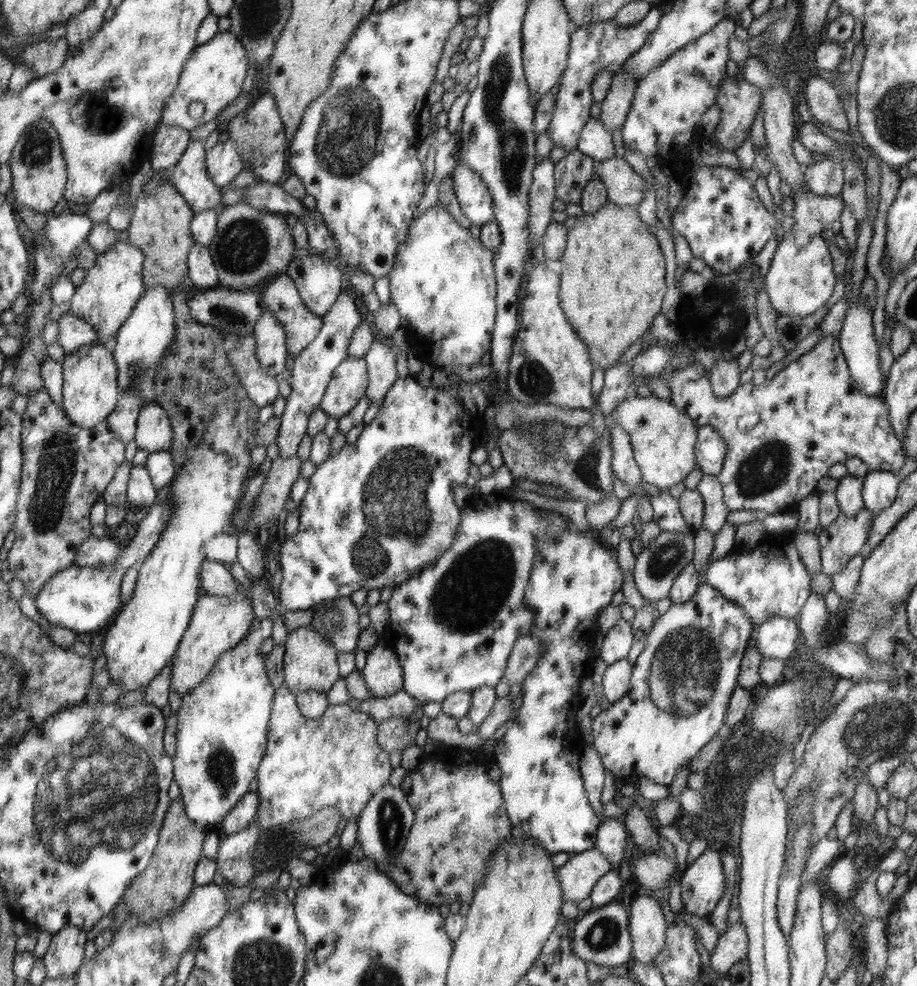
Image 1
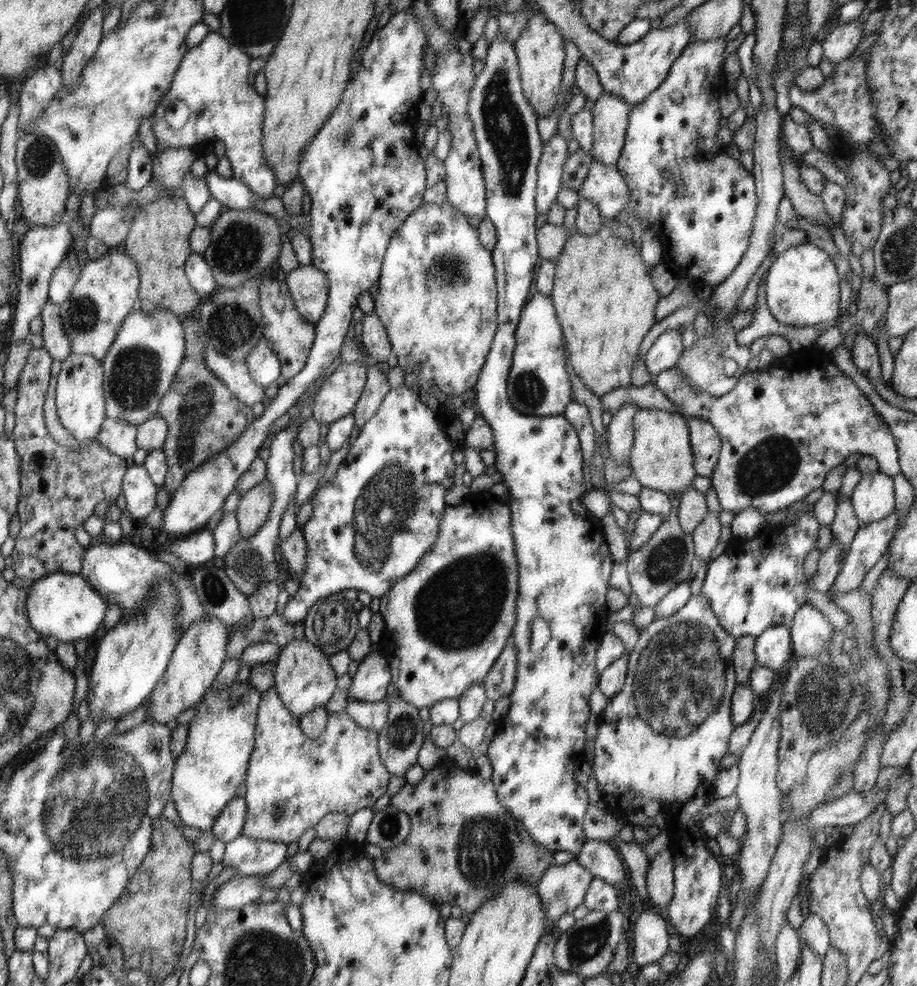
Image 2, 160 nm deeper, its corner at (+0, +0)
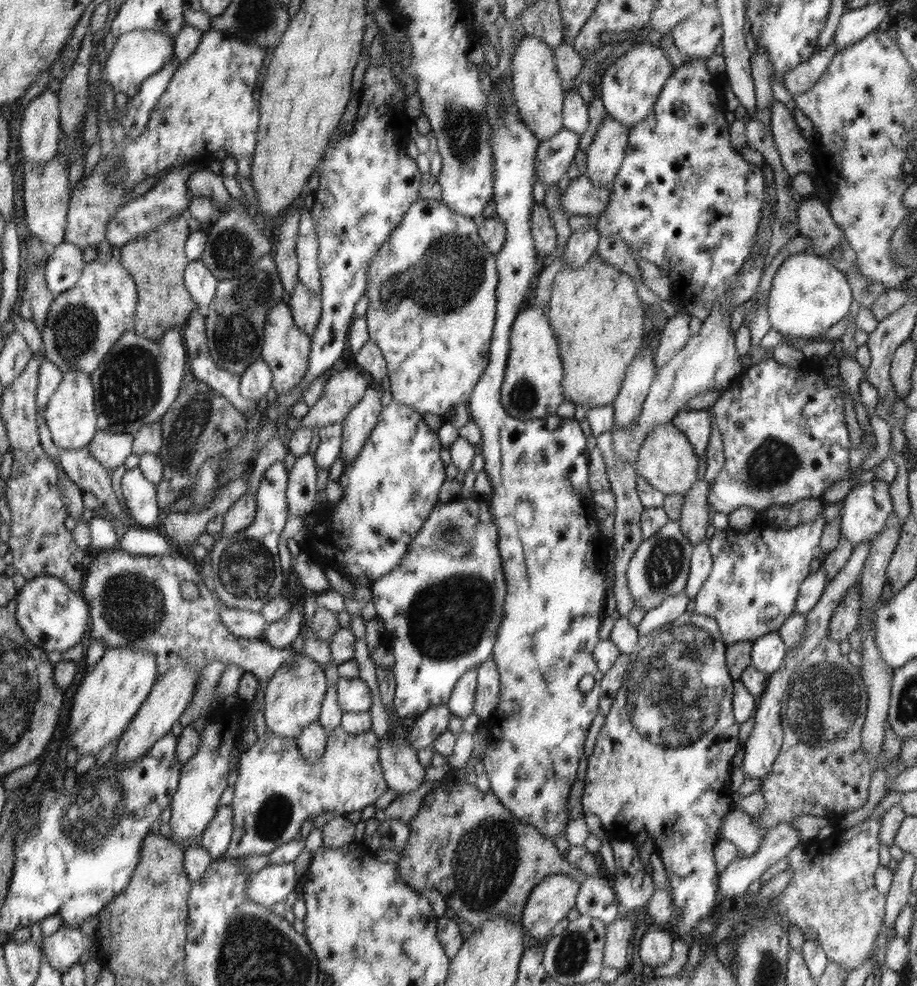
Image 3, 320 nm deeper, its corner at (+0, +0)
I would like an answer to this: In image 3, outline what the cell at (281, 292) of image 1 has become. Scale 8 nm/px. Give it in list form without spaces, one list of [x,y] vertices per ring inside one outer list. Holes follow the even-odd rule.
[[[287,299],[273,306],[265,320],[264,342],[261,348],[261,359],[269,364],[273,372],[273,388],[276,394],[286,394],[296,388],[309,370],[309,356],[312,351],[312,339],[306,332],[302,332],[293,320],[293,313]]]

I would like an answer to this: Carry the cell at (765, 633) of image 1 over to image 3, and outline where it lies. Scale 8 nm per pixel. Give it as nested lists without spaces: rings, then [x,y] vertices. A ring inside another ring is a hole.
[[[769,632],[753,643],[751,665],[769,678],[784,666],[786,655],[786,644],[780,633]]]

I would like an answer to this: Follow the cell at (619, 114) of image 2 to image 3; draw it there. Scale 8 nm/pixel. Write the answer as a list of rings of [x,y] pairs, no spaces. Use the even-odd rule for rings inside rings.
[[[606,115],[600,129],[594,134],[592,145],[585,150],[587,154],[585,174],[593,184],[611,186],[621,167],[628,147],[629,130],[618,123],[613,116]]]

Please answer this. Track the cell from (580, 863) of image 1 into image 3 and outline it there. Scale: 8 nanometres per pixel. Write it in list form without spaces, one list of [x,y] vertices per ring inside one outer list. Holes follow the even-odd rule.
[[[565,873],[548,876],[533,888],[521,916],[521,924],[532,942],[544,941],[552,928],[568,916],[579,888],[580,881]]]

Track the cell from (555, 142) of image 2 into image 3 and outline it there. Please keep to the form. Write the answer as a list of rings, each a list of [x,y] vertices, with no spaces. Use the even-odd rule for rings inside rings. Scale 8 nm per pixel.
[[[563,132],[553,139],[542,142],[541,147],[537,149],[536,169],[546,188],[558,182],[562,174],[567,172],[579,151],[579,141],[580,135]]]

